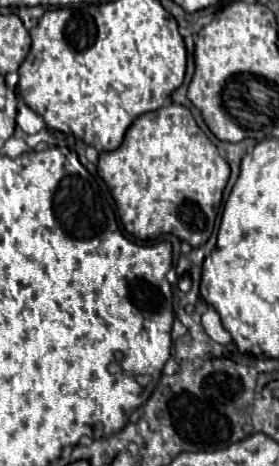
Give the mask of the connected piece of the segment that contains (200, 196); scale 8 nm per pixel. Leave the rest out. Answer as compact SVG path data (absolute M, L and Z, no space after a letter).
M169 104L159 110L141 114L127 130L123 144L117 150L103 152L97 164L99 176L105 180L107 188L117 202L119 218L123 228L137 240L155 240L159 234L173 234L185 240L193 248L203 246L213 232L213 222L217 208L221 206L221 196L229 180L229 164L219 156L217 148L195 124L193 114L181 104Z

